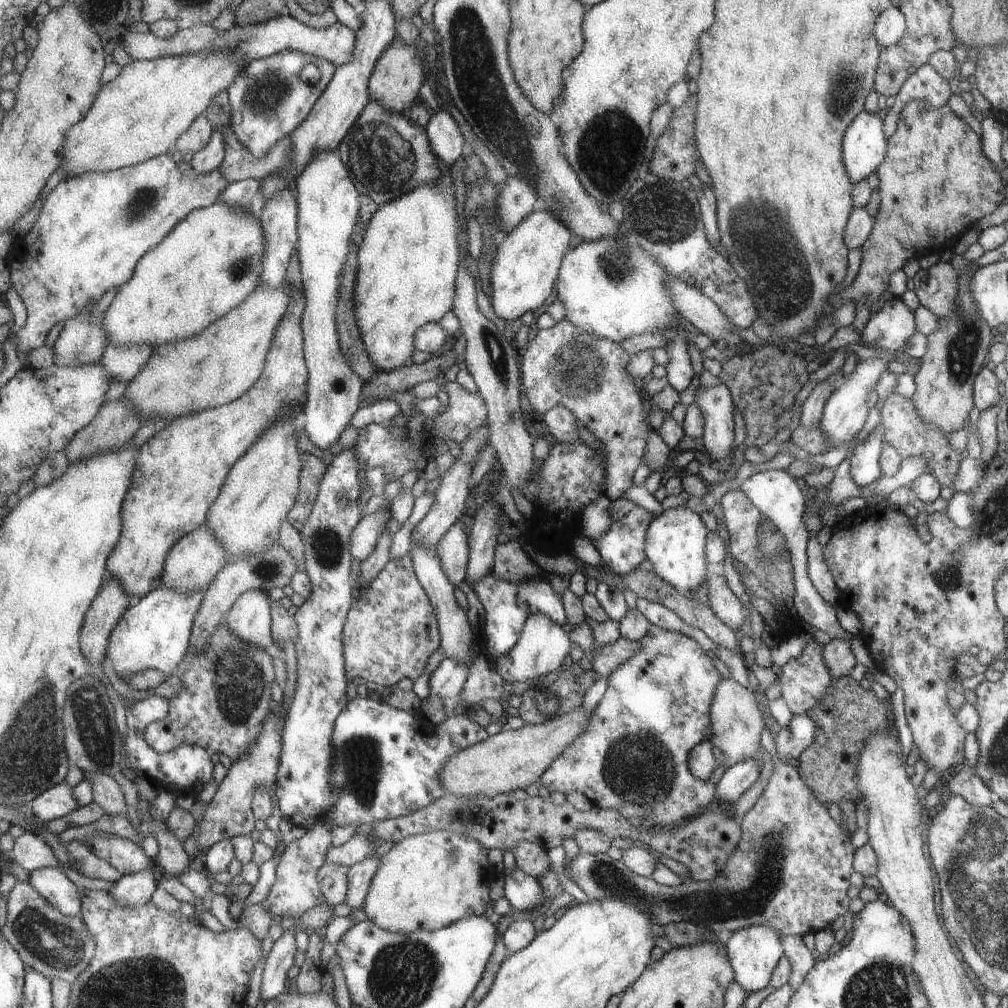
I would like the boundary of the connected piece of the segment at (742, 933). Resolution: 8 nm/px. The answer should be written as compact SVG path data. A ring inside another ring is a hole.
M763 924L763 926L749 926L743 930L737 930L731 934L731 938L723 944L727 950L727 958L733 966L733 970L737 972L737 982L743 986L743 990L747 992L755 992L765 988L771 982L771 974L773 968L777 964L777 960L783 956L783 946L781 946L781 934Z

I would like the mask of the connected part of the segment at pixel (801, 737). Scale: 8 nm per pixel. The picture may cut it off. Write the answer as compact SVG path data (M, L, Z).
M797 714L795 718L789 720L785 728L775 738L775 746L779 750L781 760L797 760L801 752L817 738L819 726L807 716L807 714Z

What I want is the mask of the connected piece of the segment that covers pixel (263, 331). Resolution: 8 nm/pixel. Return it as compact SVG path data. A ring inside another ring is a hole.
M261 284L241 306L233 308L233 312L213 322L201 334L183 342L155 346L153 358L129 384L125 398L137 406L143 420L157 414L179 418L239 400L261 380L277 330L291 302L289 284L281 288Z

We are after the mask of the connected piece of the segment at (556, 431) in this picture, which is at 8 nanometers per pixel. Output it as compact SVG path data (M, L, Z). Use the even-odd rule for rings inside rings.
M557 404L545 414L541 414L541 418L543 418L543 424L547 424L547 430L551 432L551 436L555 440L561 440L561 444L581 442L577 432L577 424L579 424L577 416L567 406Z

